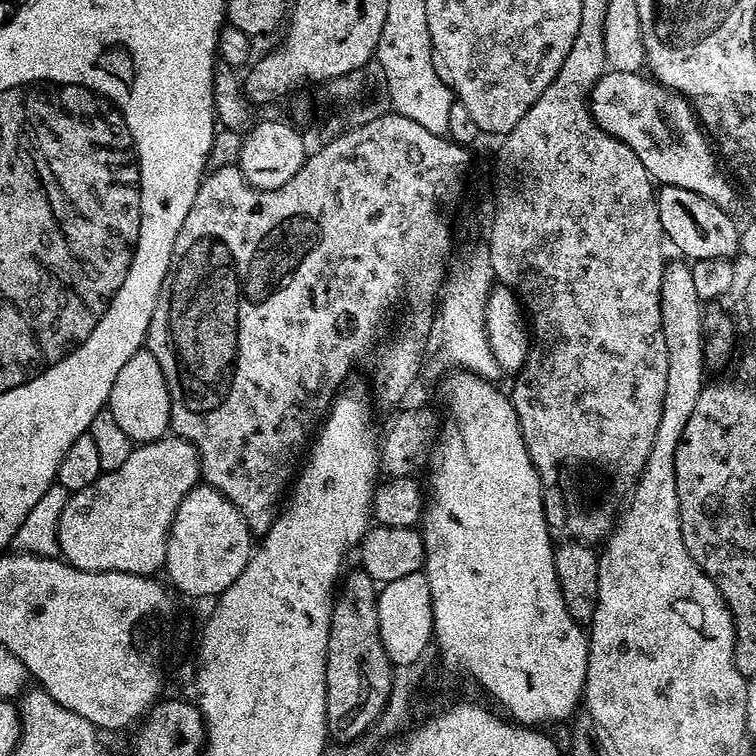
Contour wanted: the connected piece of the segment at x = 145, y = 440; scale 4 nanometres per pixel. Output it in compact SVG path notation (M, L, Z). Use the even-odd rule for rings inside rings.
M141 350L122 366L114 386L110 390L110 398L106 405L114 422L126 430L126 434L137 445L150 444L169 435L172 422L172 402L166 378L162 374L162 366L158 366L158 358L147 350Z

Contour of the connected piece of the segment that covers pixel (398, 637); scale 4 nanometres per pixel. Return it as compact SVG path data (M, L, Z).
M423 571L406 574L406 578L394 578L394 582L383 585L379 589L378 630L382 638L382 646L392 660L393 665L412 665L422 658L422 654L433 643L432 627L434 626L434 610L430 598L430 582Z

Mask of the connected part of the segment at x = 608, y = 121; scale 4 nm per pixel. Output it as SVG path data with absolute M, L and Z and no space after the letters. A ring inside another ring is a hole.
M608 70L605 71L604 77L592 87L590 107L592 117L604 130L614 138L626 142L626 146L630 146L630 150L634 150L634 154L642 158L642 166L646 166L646 170L652 175L657 185L682 186L682 190L694 190L694 194L702 194L704 198L710 198L710 202L722 206L722 210L732 212L735 209L736 196L738 200L737 189L726 175L725 169L718 163L717 153L687 96L682 96L674 89L660 84L648 74Z

